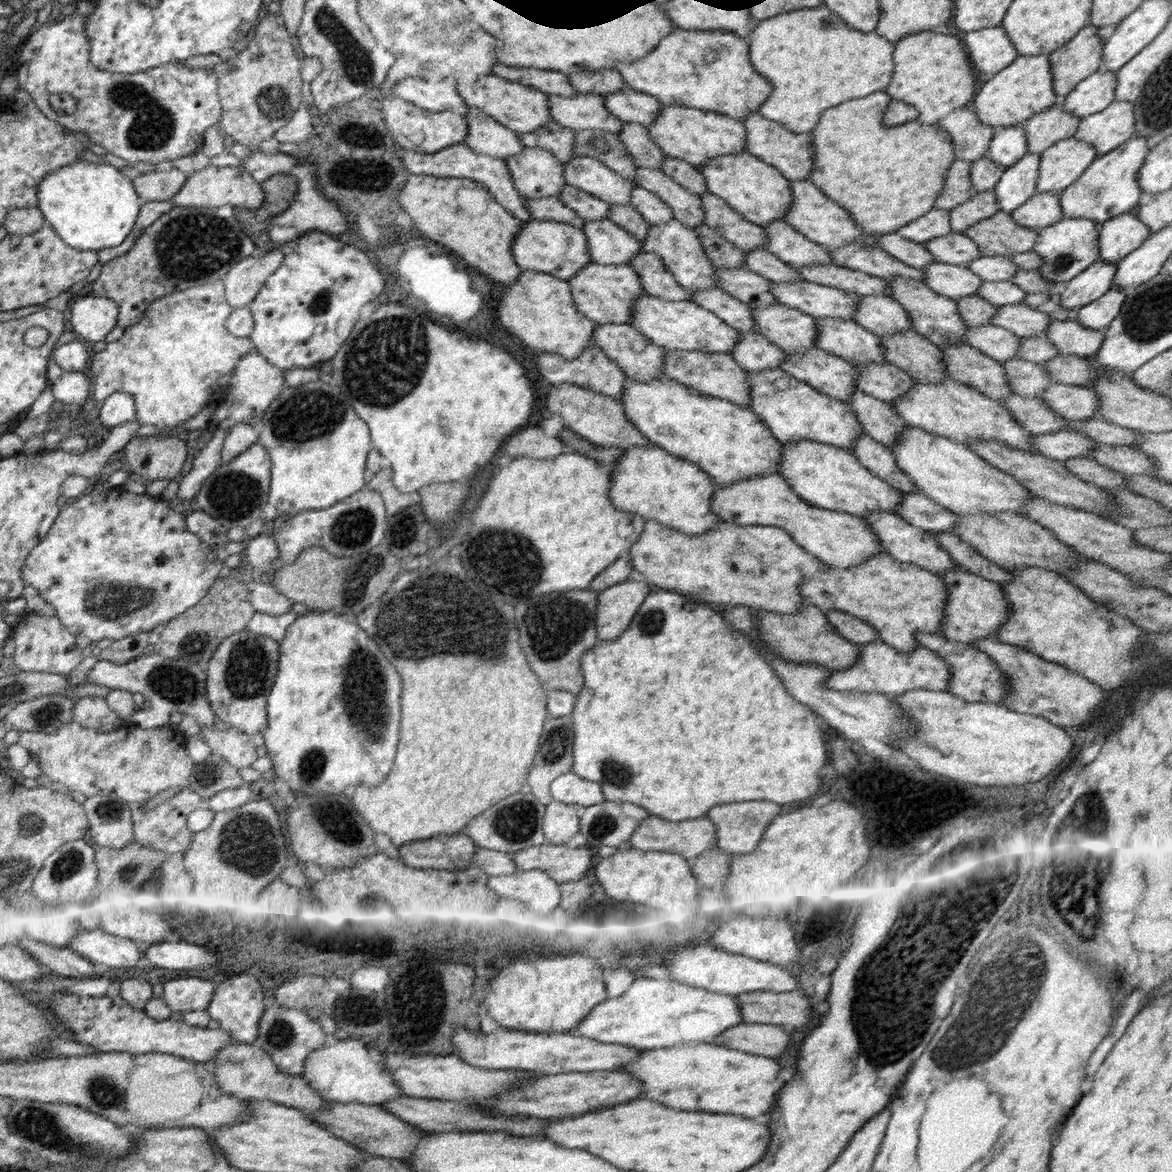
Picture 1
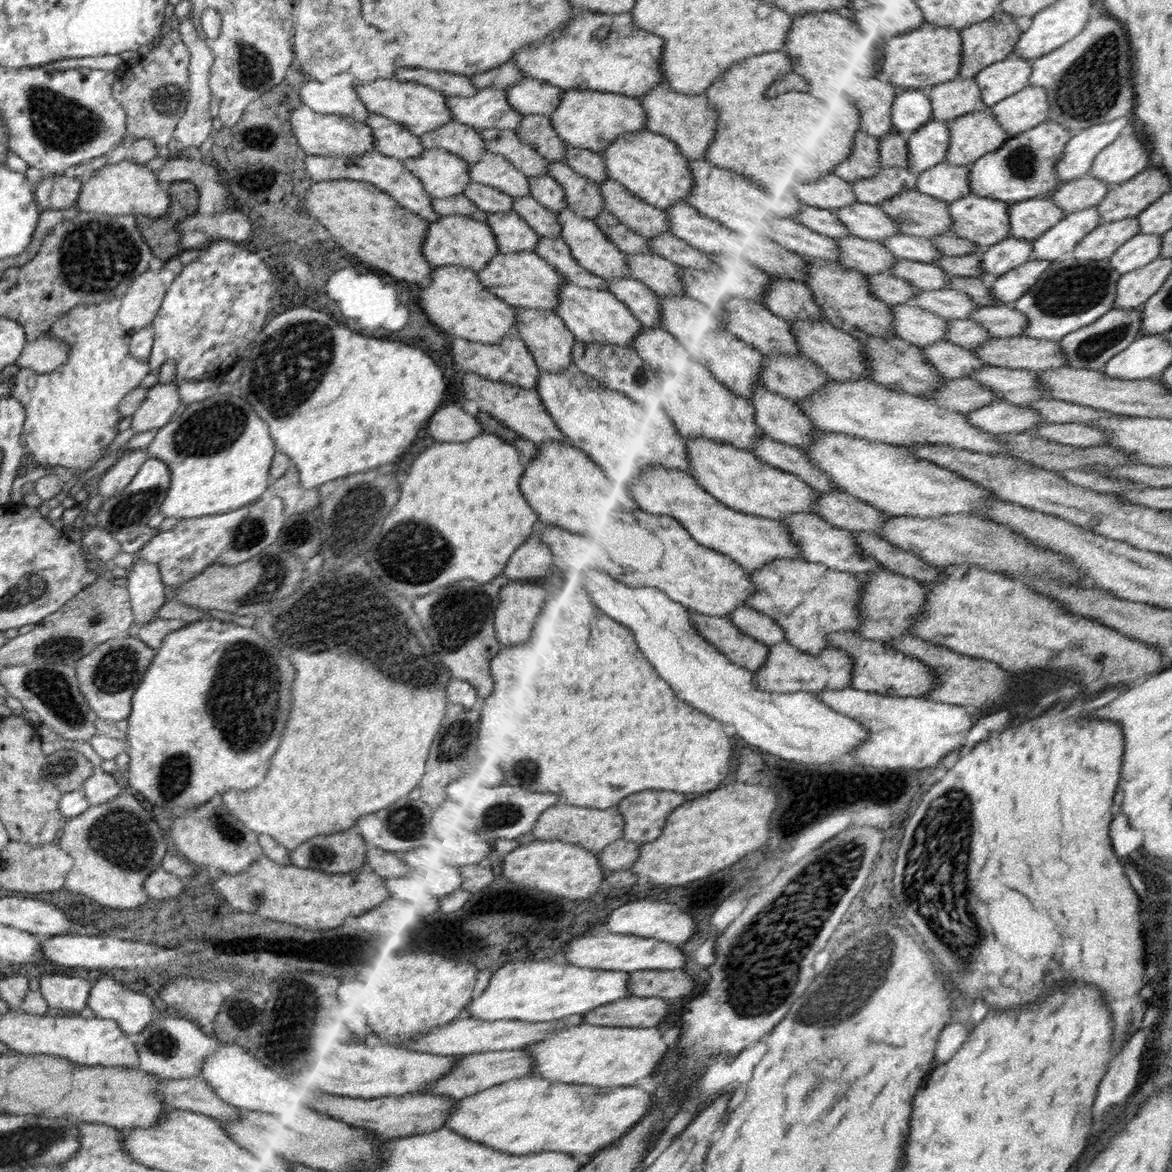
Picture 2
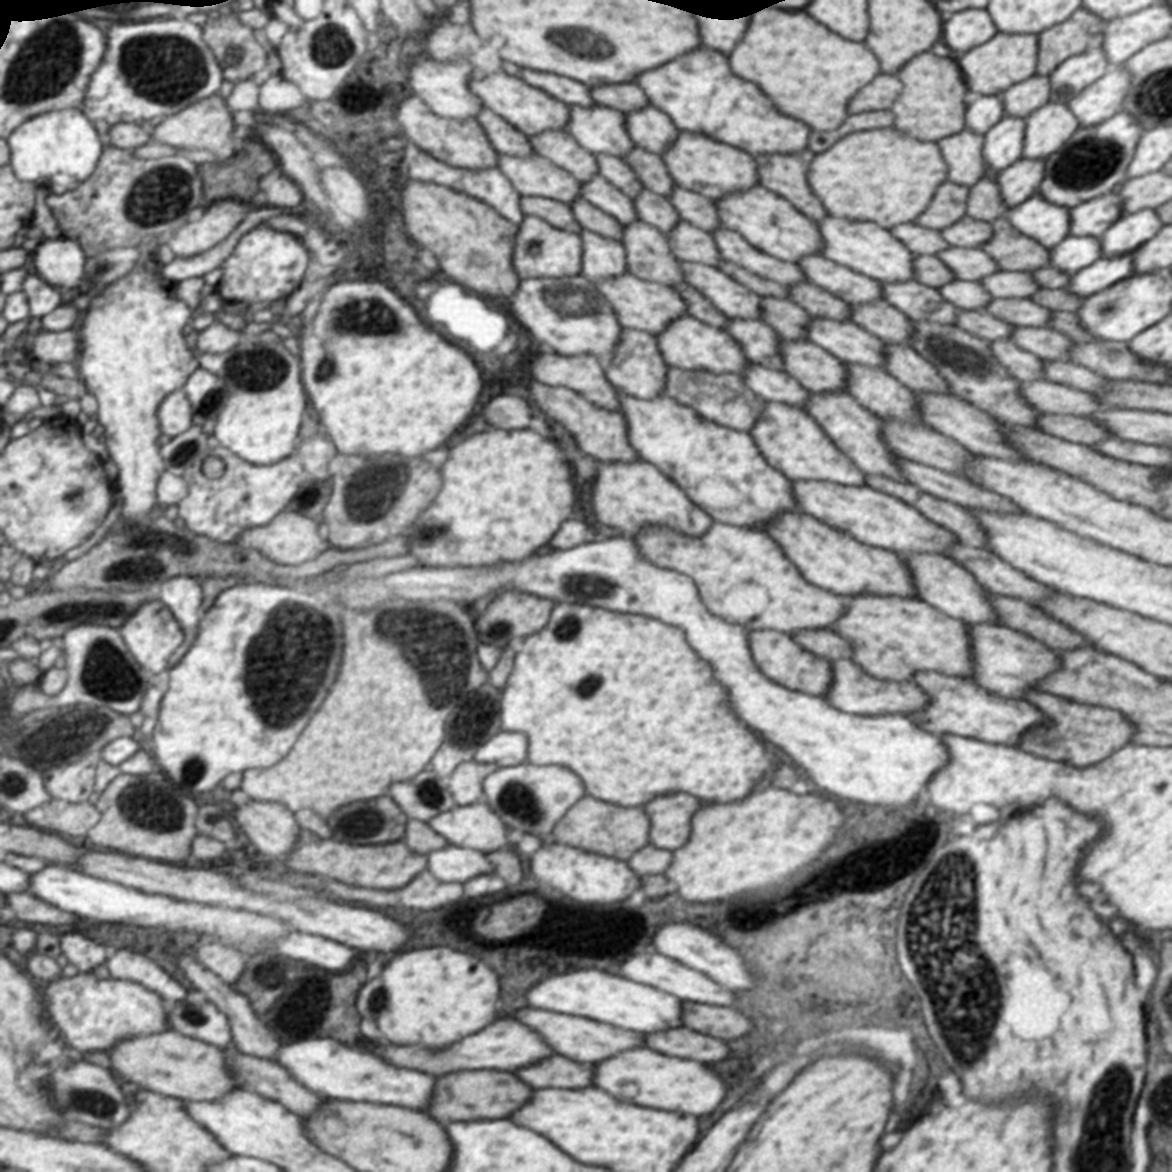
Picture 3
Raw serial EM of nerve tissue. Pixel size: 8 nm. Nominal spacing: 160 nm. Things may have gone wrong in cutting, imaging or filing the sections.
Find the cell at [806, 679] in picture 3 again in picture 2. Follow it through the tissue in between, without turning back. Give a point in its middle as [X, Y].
[722, 633]

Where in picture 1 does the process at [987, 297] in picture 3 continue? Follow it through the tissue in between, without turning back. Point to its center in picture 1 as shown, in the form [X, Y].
[953, 281]

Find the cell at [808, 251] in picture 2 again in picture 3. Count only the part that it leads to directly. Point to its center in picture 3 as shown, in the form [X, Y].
[922, 303]

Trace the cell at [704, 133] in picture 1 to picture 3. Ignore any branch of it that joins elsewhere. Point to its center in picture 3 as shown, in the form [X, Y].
[709, 168]

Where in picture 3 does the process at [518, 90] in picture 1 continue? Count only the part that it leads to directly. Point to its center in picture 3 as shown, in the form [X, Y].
[533, 111]

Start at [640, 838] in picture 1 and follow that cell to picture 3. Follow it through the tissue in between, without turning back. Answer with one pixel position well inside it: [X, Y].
[596, 826]

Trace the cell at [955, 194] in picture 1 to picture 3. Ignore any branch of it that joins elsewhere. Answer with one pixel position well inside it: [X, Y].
[949, 204]

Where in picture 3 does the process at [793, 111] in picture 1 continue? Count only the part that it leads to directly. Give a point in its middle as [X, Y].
[811, 73]

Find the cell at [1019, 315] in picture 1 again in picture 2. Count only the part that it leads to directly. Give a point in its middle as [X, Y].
[949, 303]

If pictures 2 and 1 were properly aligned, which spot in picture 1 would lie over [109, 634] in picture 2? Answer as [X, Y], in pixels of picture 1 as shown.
[238, 633]

